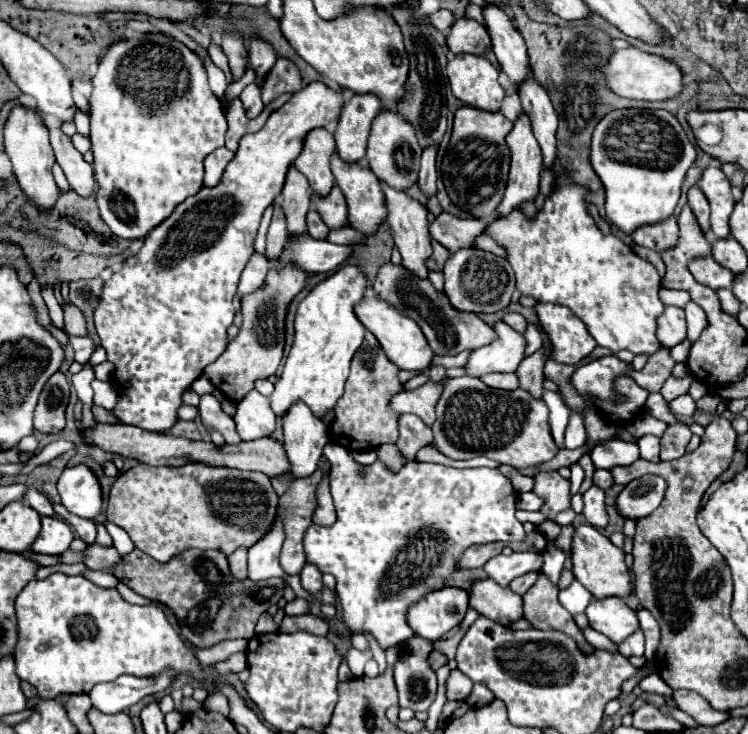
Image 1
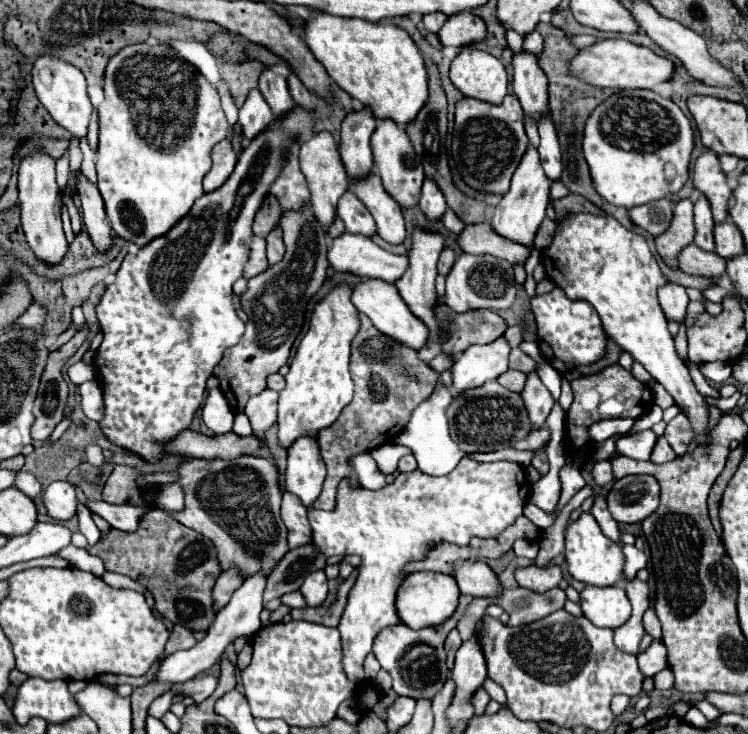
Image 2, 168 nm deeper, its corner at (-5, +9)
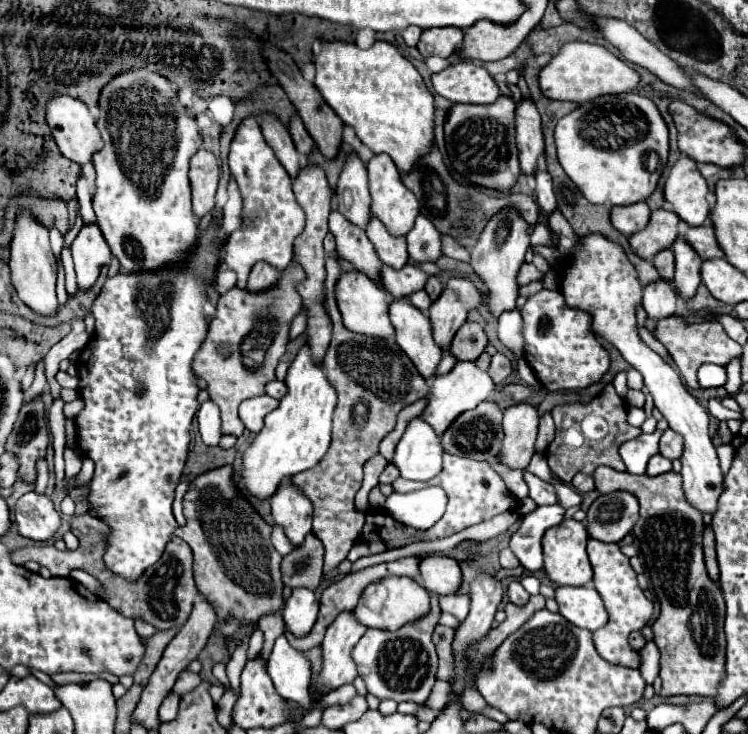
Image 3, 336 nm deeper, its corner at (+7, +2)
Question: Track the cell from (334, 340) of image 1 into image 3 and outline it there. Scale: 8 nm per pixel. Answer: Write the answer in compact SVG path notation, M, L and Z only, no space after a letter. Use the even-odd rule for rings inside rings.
M304 345L292 361L286 375L286 385L288 395L280 401L278 409L268 413L268 417L264 419L264 429L254 437L254 441L242 455L240 477L244 489L260 501L270 499L290 477L318 465L330 445L336 391L328 383L324 369L314 365L308 345Z

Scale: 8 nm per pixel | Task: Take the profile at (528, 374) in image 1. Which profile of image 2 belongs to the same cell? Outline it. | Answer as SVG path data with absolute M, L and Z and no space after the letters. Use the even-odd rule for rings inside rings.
M536 370L530 372L528 378L526 378L522 398L524 398L526 406L528 406L528 414L532 418L532 424L542 426L544 420L546 420L546 414L552 410L554 400L552 400L552 394L548 392L548 388L542 384Z

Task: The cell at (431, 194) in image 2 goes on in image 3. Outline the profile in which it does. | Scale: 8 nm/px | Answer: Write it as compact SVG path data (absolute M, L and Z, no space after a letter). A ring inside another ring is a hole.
M416 217L414 229L406 235L408 241L408 253L414 263L434 263L442 257L442 237L438 229L424 217Z

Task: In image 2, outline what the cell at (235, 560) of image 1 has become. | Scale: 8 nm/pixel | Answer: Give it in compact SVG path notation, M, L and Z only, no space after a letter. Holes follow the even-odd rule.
M228 568L220 574L220 578L216 580L214 586L214 600L216 600L216 610L224 608L228 604L228 600L232 598L234 590L240 588L240 584L244 582L244 578L240 576L240 568Z

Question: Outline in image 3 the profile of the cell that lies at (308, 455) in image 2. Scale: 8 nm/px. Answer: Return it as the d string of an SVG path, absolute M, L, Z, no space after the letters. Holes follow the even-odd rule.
M288 481L280 485L270 505L274 523L284 529L284 535L290 539L294 549L300 547L306 533L312 531L312 503L308 501L308 497L296 493L296 487Z

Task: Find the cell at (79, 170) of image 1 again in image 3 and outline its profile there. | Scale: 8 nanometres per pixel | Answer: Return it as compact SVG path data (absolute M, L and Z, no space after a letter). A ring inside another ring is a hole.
M84 225L72 243L72 259L76 267L78 287L88 291L94 287L100 269L110 263L110 247L98 225Z

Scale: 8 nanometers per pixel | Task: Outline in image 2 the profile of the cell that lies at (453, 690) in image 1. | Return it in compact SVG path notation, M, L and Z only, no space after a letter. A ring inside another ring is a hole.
M478 688L478 690L472 694L472 706L474 706L476 714L482 714L488 702L490 702L490 696L488 696L488 692L486 692L484 688Z

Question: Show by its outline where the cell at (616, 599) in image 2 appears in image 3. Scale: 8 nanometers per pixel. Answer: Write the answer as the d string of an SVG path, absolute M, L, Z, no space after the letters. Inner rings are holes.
M592 585L584 587L558 587L556 589L558 613L572 625L596 631L604 625L608 615L604 613L604 603Z

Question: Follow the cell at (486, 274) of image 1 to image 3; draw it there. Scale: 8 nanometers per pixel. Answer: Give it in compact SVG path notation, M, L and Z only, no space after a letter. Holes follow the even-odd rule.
M452 277L444 289L444 293L430 305L430 323L432 337L436 345L444 351L452 341L454 333L466 321L470 309L482 305L482 295L466 277Z

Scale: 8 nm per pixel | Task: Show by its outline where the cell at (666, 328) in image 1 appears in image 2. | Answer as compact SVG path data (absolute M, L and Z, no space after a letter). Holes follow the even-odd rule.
M668 282L666 286L662 286L658 290L658 300L660 300L662 312L666 314L668 320L674 320L678 324L684 322L686 308L688 308L688 302L690 302L688 296L686 296L684 286L678 286L678 284Z

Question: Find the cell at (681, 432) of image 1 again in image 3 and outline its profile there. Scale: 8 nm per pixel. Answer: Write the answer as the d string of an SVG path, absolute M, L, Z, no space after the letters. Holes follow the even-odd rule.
M666 429L664 435L662 435L662 439L660 439L660 453L664 457L668 457L668 459L674 461L674 459L678 459L682 455L682 451L684 451L684 439L682 439L682 435L674 433L672 429Z

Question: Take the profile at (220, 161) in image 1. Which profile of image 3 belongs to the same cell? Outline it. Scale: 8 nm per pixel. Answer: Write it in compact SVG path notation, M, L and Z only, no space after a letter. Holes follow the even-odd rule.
M200 149L192 159L190 159L190 189L192 189L192 209L198 219L210 217L212 209L216 205L214 195L218 189L218 179L220 179L220 165L218 159L206 151Z

